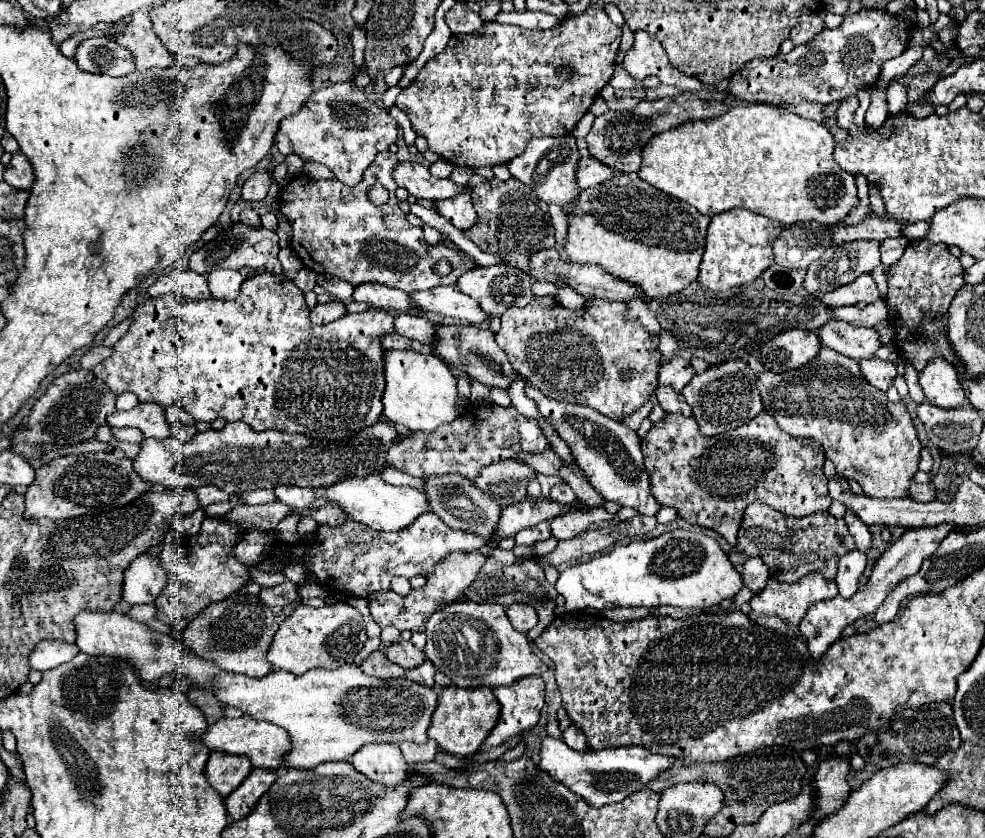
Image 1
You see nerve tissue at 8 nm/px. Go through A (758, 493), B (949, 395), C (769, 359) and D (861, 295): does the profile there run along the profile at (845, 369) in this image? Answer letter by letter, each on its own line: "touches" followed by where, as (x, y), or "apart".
A: touches (794, 435)
B: apart
C: touches (797, 368)
D: apart

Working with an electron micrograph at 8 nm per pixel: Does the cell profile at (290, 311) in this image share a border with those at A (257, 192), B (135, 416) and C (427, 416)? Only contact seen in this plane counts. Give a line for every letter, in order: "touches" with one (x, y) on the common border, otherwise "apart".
A: apart
B: touches (153, 401)
C: touches (384, 382)

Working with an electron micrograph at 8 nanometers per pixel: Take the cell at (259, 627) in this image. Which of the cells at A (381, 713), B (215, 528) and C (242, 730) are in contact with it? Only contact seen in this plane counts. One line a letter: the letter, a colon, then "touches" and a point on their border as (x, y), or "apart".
A: touches (226, 669)
B: touches (212, 603)
C: apart

